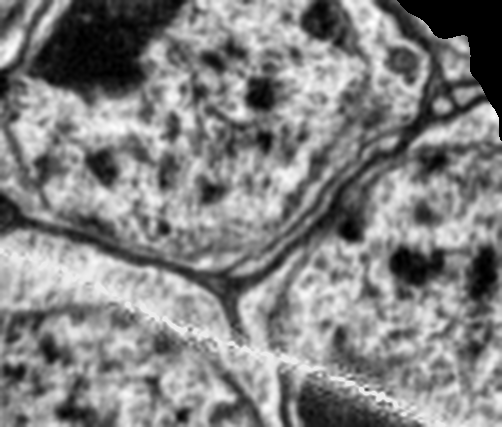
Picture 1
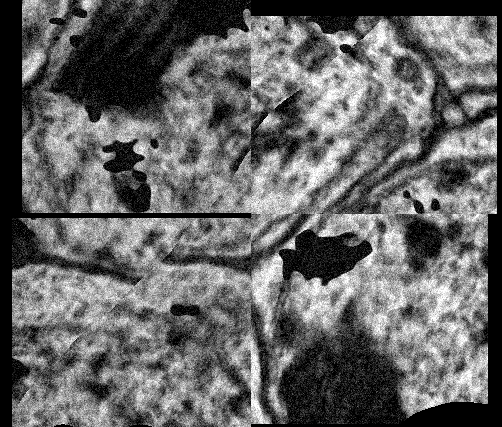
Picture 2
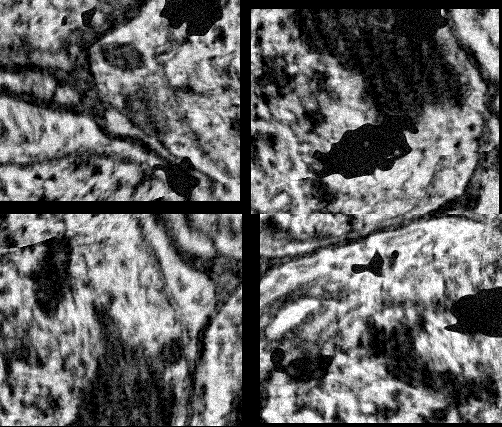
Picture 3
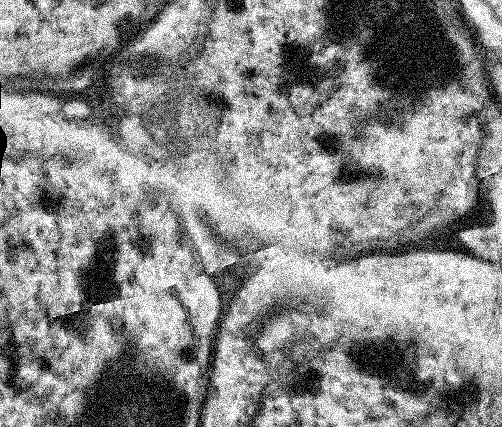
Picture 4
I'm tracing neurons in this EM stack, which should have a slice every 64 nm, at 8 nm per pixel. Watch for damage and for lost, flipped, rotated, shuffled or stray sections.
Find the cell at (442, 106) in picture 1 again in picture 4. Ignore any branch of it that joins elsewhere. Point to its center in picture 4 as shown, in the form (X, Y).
(74, 109)

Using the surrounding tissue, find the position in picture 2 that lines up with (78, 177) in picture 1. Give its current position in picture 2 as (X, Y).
(105, 201)

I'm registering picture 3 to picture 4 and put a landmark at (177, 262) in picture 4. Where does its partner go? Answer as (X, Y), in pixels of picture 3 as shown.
(137, 268)

